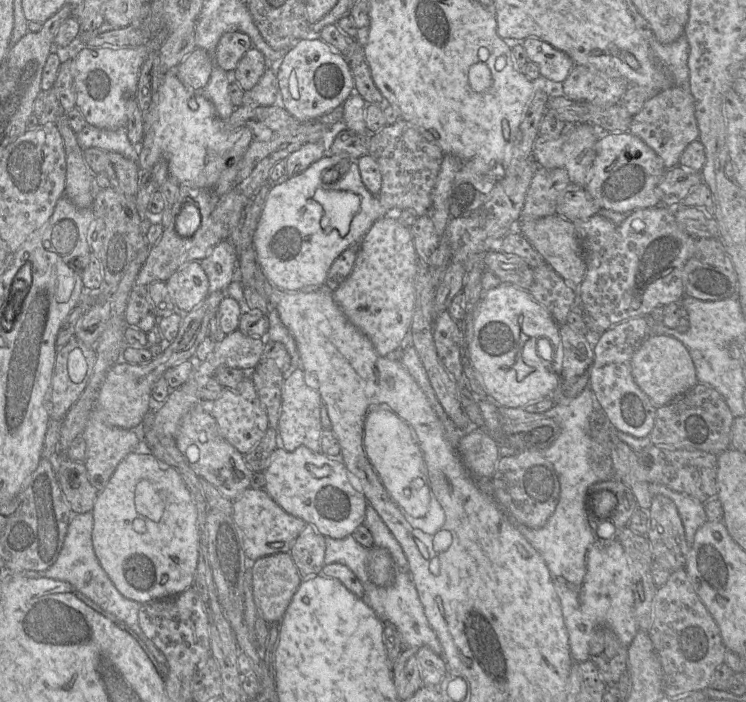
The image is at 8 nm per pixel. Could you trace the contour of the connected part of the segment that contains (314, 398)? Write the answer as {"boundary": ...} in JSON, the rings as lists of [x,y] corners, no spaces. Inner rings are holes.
{"boundary":[[[300,366],[293,368],[284,378],[281,413],[277,426],[277,447],[286,451],[293,451],[303,445],[313,452],[320,452],[320,436],[323,430],[320,410],[323,402],[316,387],[307,384],[306,374]]]}

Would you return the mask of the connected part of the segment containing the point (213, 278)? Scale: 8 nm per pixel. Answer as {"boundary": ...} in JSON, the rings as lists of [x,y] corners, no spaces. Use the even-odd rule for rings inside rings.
{"boundary":[[[230,238],[219,242],[200,264],[209,280],[209,292],[225,291],[237,276],[237,251]]]}

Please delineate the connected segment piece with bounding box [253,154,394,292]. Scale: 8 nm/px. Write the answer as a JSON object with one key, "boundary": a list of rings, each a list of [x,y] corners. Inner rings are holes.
{"boundary":[[[324,155],[302,173],[270,188],[253,234],[253,247],[263,274],[277,288],[293,292],[323,286],[335,259],[352,244],[360,243],[376,220],[394,213],[380,203],[377,195],[367,190],[361,179],[357,159],[348,157]],[[334,167],[340,167],[339,175],[332,174],[323,180],[324,175]]]}

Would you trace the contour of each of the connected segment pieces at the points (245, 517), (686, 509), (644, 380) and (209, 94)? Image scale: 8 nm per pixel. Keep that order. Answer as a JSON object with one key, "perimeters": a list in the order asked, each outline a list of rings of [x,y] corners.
{"perimeters":[[[[245,489],[233,500],[233,519],[242,538],[244,553],[248,559],[281,552],[289,552],[306,523],[299,517],[284,511],[265,489]]],[[[650,484],[649,490],[653,496],[664,495],[674,502],[684,526],[686,541],[692,545],[697,530],[707,521],[704,504],[687,494],[676,492],[661,484]]],[[[651,334],[642,342],[632,357],[631,371],[638,387],[657,407],[665,406],[698,384],[688,349],[676,338],[665,334]]],[[[214,63],[210,79],[202,92],[223,121],[227,121],[235,109],[230,101],[228,86],[226,71]]]]}

